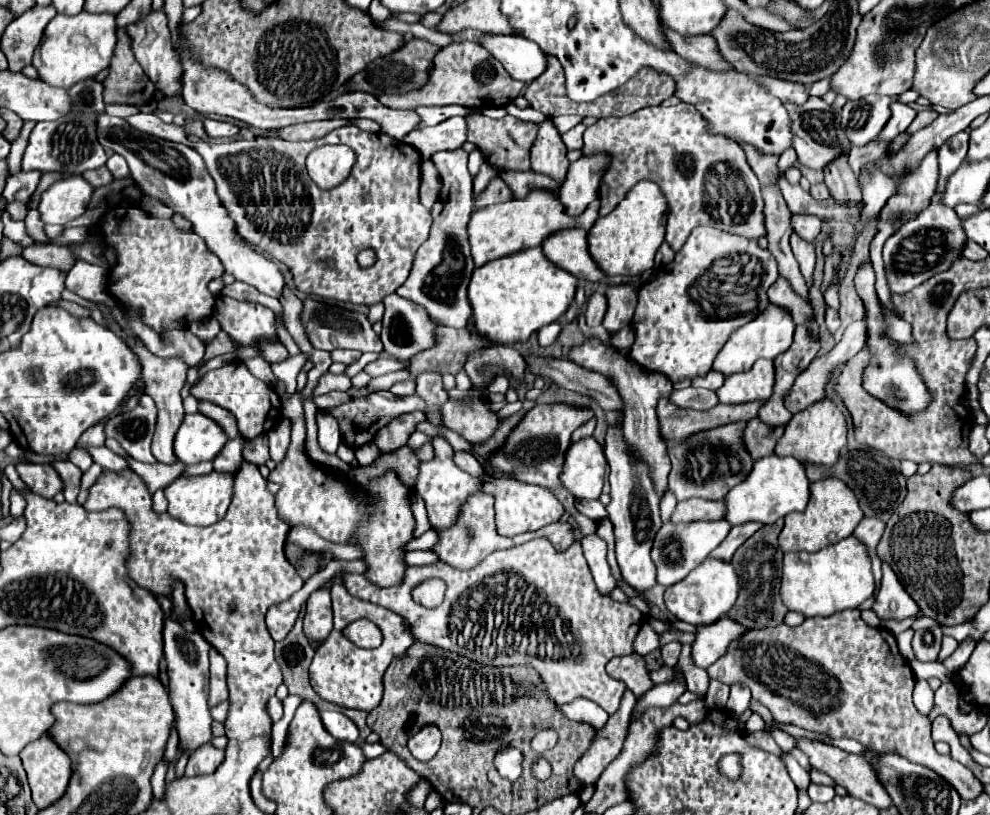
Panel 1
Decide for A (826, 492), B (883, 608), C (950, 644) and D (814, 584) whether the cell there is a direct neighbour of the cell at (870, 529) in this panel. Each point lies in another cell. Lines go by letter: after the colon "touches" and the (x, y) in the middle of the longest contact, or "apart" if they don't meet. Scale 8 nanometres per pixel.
A: touches (857, 525)
B: touches (880, 578)
C: apart
D: touches (869, 558)

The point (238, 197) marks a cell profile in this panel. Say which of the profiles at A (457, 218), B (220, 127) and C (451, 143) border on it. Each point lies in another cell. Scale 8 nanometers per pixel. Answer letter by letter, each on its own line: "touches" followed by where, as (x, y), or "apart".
A: touches (415, 253)
B: touches (225, 139)
C: touches (414, 149)

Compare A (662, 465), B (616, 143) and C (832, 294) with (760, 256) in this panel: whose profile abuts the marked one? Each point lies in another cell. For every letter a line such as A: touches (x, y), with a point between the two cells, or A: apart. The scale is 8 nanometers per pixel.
A: touches (649, 369)
B: touches (718, 229)
C: apart

